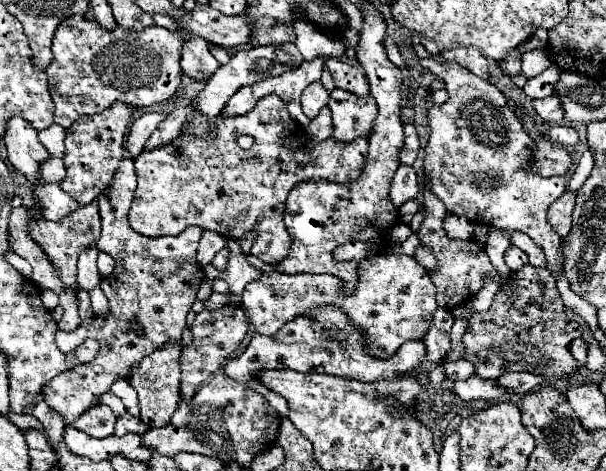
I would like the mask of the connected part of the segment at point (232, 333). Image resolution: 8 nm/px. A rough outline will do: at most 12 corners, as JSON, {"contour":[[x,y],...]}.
{"contour":[[240,307],[196,315],[182,349],[180,401],[220,369],[246,337]]}

